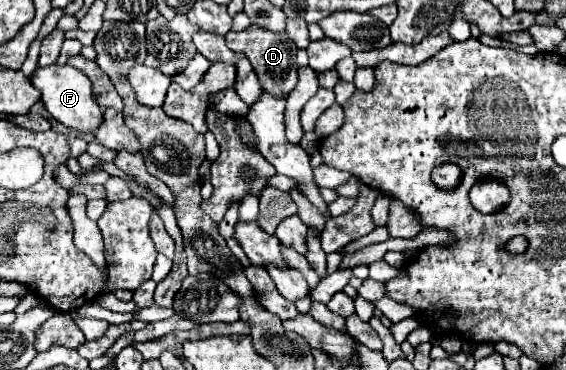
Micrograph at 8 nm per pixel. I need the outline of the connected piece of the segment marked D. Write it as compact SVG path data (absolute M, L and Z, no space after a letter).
M252 25L244 31L230 31L226 35L226 45L234 51L240 51L244 53L252 67L256 69L258 73L258 79L262 83L262 89L270 91L272 95L282 95L282 93L290 93L294 89L294 85L298 83L298 75L296 75L296 69L298 69L298 63L296 63L296 47L294 43L290 41L290 37L286 33L274 33L270 29L264 29L264 27L258 27L258 25Z

